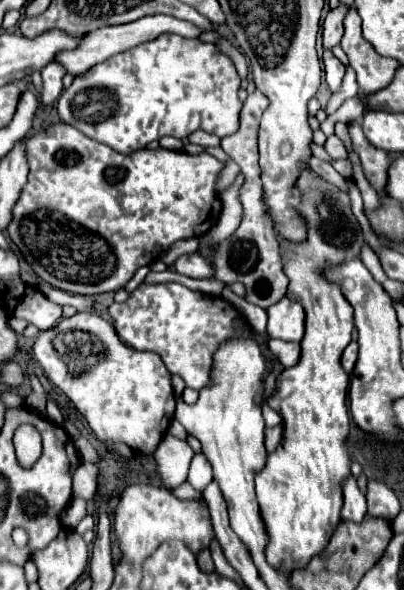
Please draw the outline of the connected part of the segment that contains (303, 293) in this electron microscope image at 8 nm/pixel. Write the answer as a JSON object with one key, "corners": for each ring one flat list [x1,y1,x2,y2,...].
{"corners":[[311,169,303,171,297,183,299,191,303,193,301,211,309,223,309,237,305,243,283,243,283,269,289,277,287,297,291,301,299,301,305,307,305,337,301,341,301,359,297,365,285,369,277,377,277,389,267,399,267,405,275,409,283,419,283,439,281,445,267,457,267,465,255,477,257,499,261,507,261,515,265,519,265,527,269,533,267,545,267,561,275,567,285,565,287,571,305,567,323,547,327,539,333,535,337,523,341,521,341,507,343,507,343,481,351,475,351,455,345,447,349,435,349,413,347,413,347,389,349,389,349,373,341,367,343,349,351,343,353,323,353,307,347,303,339,287,327,283,321,275,327,261,341,261,347,255,359,255,365,239,361,235,361,227,351,213,349,195,339,191,337,187,323,181]]}

